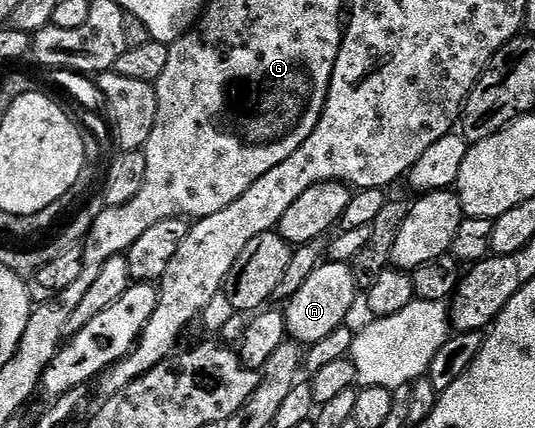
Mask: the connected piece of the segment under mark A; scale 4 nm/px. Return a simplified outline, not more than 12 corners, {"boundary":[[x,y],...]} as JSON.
{"boundary":[[321,262],[285,305],[302,346],[349,321],[358,289],[349,263]]}

